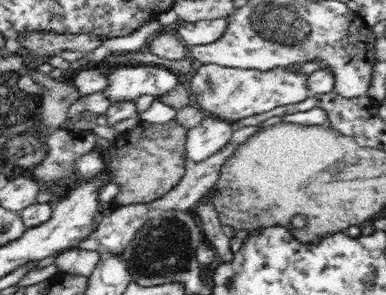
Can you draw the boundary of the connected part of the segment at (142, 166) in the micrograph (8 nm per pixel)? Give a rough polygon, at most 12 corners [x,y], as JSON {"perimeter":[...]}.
{"perimeter":[[140,120],[102,152],[116,206],[181,182],[188,129]]}

